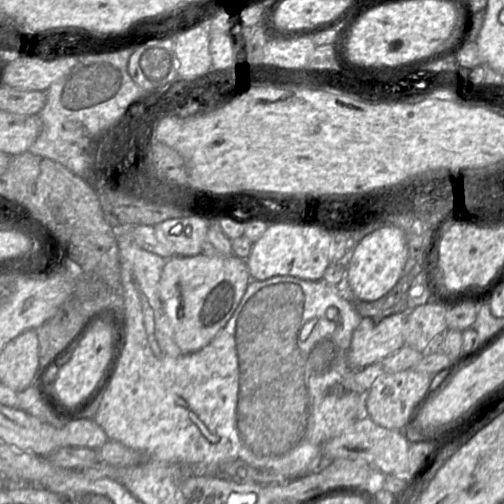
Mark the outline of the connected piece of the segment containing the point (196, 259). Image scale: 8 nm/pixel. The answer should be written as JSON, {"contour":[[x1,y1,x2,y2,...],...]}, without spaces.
{"contour":[[172,256,163,267,159,281,160,299,168,316,174,340,184,353,208,345,226,325,251,280,246,261,232,256]]}

